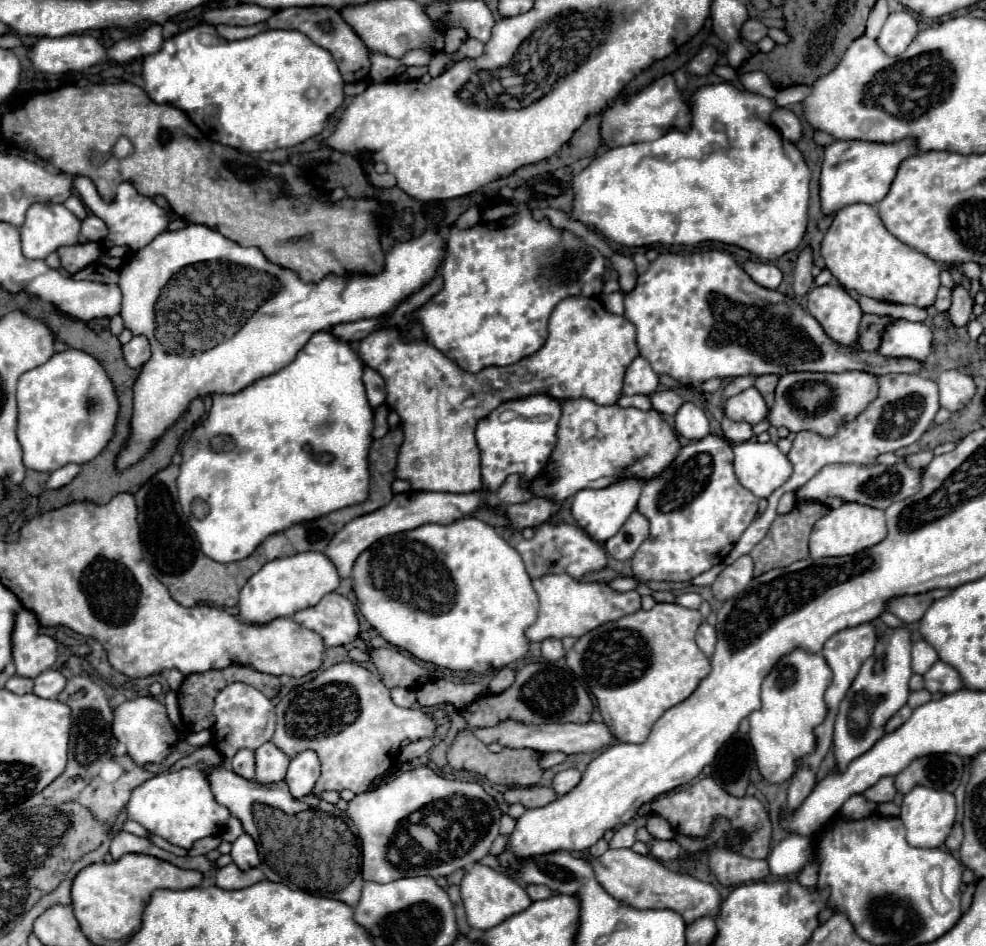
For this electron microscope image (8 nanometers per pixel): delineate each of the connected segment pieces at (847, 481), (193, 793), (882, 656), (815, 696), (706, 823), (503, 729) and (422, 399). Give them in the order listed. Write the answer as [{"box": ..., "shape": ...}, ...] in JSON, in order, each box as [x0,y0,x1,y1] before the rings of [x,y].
[{"box":[796,458,922,510],"shape":[[[904,458],[894,466],[826,464],[814,478],[810,478],[804,486],[796,490],[796,500],[798,502],[824,502],[828,496],[834,496],[834,498],[842,498],[844,502],[858,502],[864,506],[886,510],[890,504],[914,496],[920,490],[920,484],[922,484],[922,468],[910,468]]]},{"box":[126,766,230,850],"shape":[[[198,766],[158,774],[146,780],[132,792],[126,812],[130,820],[142,824],[148,832],[154,832],[164,840],[168,840],[170,844],[176,844],[186,850],[190,850],[192,844],[200,838],[222,834],[224,832],[222,828],[230,818],[230,812],[214,800],[206,770]]]},{"box":[834,626,912,770],"shape":[[[906,626],[902,628],[886,628],[884,634],[878,636],[874,654],[862,664],[856,680],[852,682],[846,698],[840,704],[840,712],[834,726],[834,750],[838,770],[846,768],[854,758],[868,752],[882,736],[884,724],[898,712],[908,700],[908,680],[912,676],[912,634]]]},{"box":[748,648,832,782],"shape":[[[794,648],[782,656],[774,670],[762,682],[762,708],[748,716],[750,742],[756,752],[756,762],[762,776],[768,782],[790,780],[798,760],[804,754],[814,752],[816,736],[812,728],[826,718],[824,692],[830,686],[832,670],[822,654],[812,654],[802,648]]]},{"box":[652,778,772,858],"shape":[[[702,778],[686,790],[670,792],[666,796],[656,798],[652,802],[652,812],[666,818],[678,834],[686,834],[686,836],[704,836],[712,828],[712,822],[718,816],[726,816],[732,820],[732,830],[742,830],[748,836],[744,844],[736,846],[736,852],[740,852],[742,856],[748,856],[748,858],[766,858],[768,856],[772,824],[770,824],[770,818],[768,818],[768,812],[764,810],[764,806],[756,798],[750,798],[750,796],[744,796],[744,798],[730,796],[724,788],[720,788],[714,782],[714,778]]]},{"box":[474,722,616,754],"shape":[[[502,722],[494,728],[480,728],[474,730],[474,734],[484,742],[498,742],[502,746],[510,748],[534,748],[540,752],[566,752],[566,754],[578,754],[578,752],[596,752],[606,746],[610,746],[616,738],[608,730],[606,724],[596,724],[596,722],[586,722],[586,724],[542,724],[542,726],[528,726],[520,722]]]},{"box":[360,296,638,492],"shape":[[[570,296],[556,304],[556,308],[550,314],[548,320],[548,340],[544,346],[532,354],[522,358],[520,362],[512,366],[488,366],[480,372],[472,374],[462,370],[452,358],[448,358],[444,352],[434,348],[428,340],[426,342],[426,358],[422,356],[422,364],[426,364],[426,376],[414,378],[410,382],[410,370],[414,368],[414,342],[410,342],[410,332],[422,332],[422,326],[414,322],[404,330],[404,340],[400,328],[390,330],[376,330],[368,334],[360,342],[360,358],[366,366],[378,370],[386,382],[386,402],[392,410],[398,412],[402,430],[404,430],[404,442],[398,452],[396,462],[396,476],[400,480],[410,482],[412,490],[426,490],[426,492],[474,492],[482,486],[482,472],[480,472],[480,450],[476,446],[474,430],[476,424],[486,418],[492,410],[496,410],[500,404],[534,396],[534,394],[548,394],[558,400],[564,398],[590,398],[596,404],[616,404],[622,392],[622,376],[630,364],[638,356],[636,348],[636,332],[634,326],[624,318],[608,312],[598,298],[584,298],[584,296]]]}]

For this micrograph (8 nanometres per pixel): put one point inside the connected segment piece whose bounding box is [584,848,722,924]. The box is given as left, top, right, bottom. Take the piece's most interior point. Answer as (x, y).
(639, 881)

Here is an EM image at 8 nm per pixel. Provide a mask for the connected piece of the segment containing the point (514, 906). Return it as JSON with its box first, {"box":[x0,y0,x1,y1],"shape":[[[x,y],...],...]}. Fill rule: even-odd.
{"box":[460,862,532,930],"shape":[[[480,862],[466,868],[466,874],[460,882],[460,894],[462,894],[464,908],[466,908],[468,924],[474,930],[490,930],[490,928],[498,926],[500,922],[504,922],[506,918],[526,910],[532,904],[530,896],[526,896],[526,890],[516,880],[512,880],[504,872],[492,870],[490,866],[484,866]]]}

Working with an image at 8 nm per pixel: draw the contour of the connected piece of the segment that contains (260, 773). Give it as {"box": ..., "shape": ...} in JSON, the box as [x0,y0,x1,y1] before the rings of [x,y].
{"box":[254,742,290,784],"shape":[[[266,742],[256,750],[256,776],[254,776],[254,780],[260,784],[280,782],[286,776],[288,764],[290,764],[290,758],[280,748],[276,748],[272,742]]]}

